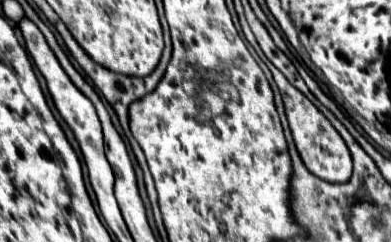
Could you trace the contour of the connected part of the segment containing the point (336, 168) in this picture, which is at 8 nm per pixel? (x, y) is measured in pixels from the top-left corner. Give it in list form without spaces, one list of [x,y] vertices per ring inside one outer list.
[[[264,60],[282,92],[282,98],[284,98],[284,106],[286,106],[286,114],[288,114],[288,122],[290,122],[290,128],[292,128],[292,136],[294,136],[294,142],[296,142],[296,148],[304,160],[304,164],[310,168],[310,172],[322,180],[328,180],[328,182],[348,182],[350,176],[352,176],[352,156],[350,156],[350,150],[346,146],[346,142],[342,140],[342,136],[336,132],[336,128],[328,122],[328,118],[296,88],[292,86],[286,76],[270,62],[270,60]]]

